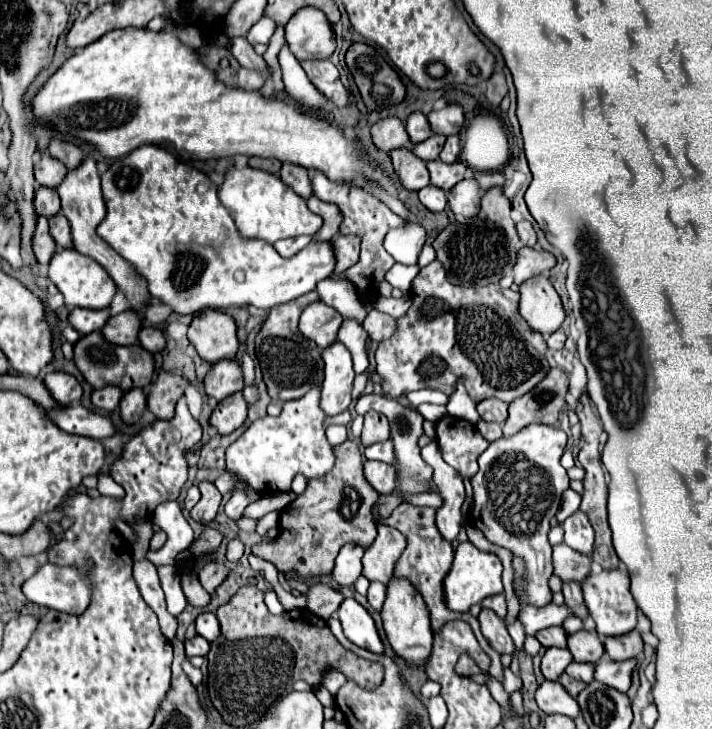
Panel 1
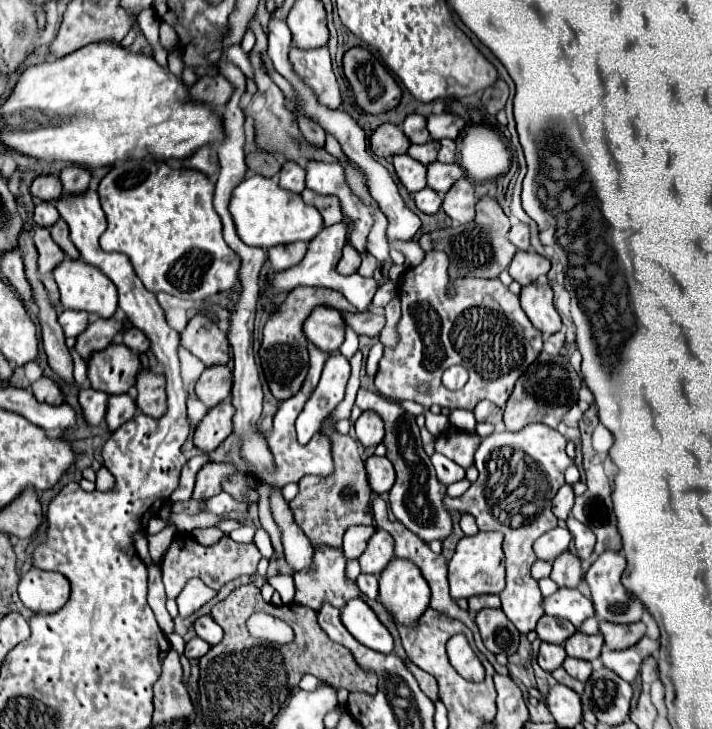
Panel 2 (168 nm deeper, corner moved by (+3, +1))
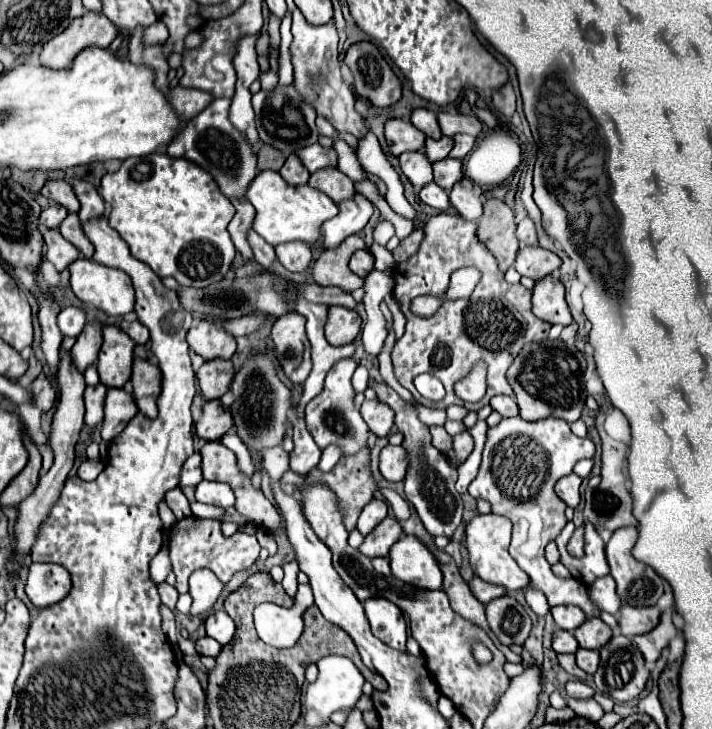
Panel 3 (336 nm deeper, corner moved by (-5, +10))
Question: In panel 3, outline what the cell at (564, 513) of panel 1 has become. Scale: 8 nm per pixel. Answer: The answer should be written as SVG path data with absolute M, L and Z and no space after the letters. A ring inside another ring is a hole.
M574 473L562 477L556 483L556 493L568 507L576 507L580 503L580 483L582 483L582 479Z

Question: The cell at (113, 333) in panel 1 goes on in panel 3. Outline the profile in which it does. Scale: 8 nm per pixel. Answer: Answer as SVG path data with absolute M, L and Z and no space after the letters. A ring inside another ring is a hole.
M94 319L86 323L84 331L78 335L74 347L70 349L76 367L84 371L88 365L92 365L98 357L100 347L102 347L102 323Z

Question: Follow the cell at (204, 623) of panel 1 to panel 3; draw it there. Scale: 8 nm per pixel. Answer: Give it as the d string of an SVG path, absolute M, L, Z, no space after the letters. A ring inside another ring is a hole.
M216 611L212 615L208 615L206 619L206 633L216 639L220 645L228 643L234 635L234 621L230 619L230 615L226 611Z

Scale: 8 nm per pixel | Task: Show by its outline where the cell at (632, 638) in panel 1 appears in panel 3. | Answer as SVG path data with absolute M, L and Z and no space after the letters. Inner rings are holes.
M622 607L618 615L620 633L626 637L642 635L652 631L658 625L660 611L658 607Z

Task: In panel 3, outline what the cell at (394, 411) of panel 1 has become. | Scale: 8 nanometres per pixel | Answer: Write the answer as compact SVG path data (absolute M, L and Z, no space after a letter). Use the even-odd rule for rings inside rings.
M370 381L368 383L380 401L384 401L386 405L390 405L396 413L396 429L404 435L402 447L408 453L408 473L404 479L404 493L406 493L406 501L414 505L416 513L420 515L426 531L430 535L446 535L448 539L452 537L452 533L456 531L456 527L462 523L462 513L464 513L464 503L460 493L456 491L454 483L456 483L456 469L452 469L448 465L448 461L444 459L444 455L432 445L432 435L426 423L420 421L418 411L414 409L414 405L406 403L390 385L386 383L376 383Z

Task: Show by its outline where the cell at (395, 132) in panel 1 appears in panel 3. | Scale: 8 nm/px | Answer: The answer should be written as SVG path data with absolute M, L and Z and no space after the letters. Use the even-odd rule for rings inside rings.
M388 119L384 125L384 135L390 153L396 157L402 155L404 151L420 151L426 141L426 135L404 119Z

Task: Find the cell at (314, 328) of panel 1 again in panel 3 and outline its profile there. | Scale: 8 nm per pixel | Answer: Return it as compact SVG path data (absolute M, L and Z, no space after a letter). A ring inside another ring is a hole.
M330 307L328 309L328 319L324 325L326 339L332 345L344 345L354 341L362 325L362 319L356 311L344 309L344 307Z

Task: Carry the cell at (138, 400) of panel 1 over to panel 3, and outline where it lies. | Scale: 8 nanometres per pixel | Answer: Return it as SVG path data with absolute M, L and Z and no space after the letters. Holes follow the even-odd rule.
M108 389L104 401L104 423L102 423L102 439L112 441L118 437L128 421L138 413L134 397L126 389Z

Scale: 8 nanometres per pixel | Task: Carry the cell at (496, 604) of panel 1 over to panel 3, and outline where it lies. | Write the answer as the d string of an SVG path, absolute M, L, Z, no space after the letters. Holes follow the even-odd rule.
M474 577L474 579L470 581L470 589L472 589L474 597L476 597L478 601L482 601L484 605L486 605L490 599L502 597L502 595L506 593L506 589L504 589L504 587L498 587L498 585L488 585L488 583L480 581L478 577Z

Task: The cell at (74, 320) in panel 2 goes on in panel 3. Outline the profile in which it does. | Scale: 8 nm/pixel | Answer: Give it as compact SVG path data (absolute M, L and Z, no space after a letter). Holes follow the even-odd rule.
M64 307L58 315L60 331L68 337L78 337L86 325L86 313L78 307Z

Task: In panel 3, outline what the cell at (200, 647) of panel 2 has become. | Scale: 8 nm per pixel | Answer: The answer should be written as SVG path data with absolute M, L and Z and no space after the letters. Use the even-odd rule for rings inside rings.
M200 637L198 641L196 641L196 651L200 653L200 655L210 655L210 657L216 657L218 653L220 653L220 643L218 641L214 641L212 637Z

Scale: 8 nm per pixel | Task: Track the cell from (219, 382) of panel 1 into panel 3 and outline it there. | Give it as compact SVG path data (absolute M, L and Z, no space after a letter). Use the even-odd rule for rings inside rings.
M226 359L206 361L196 373L196 377L200 381L202 397L220 399L228 391L234 375L236 375L236 369L234 369L232 361L226 361Z

